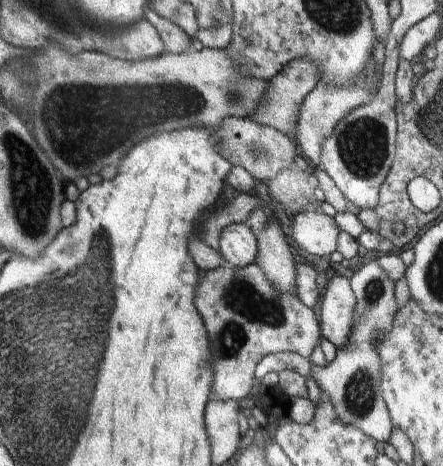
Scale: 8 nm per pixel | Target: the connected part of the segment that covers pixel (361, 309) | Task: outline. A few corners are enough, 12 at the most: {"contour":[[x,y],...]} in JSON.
{"contour":[[376,259],[349,284],[356,328],[314,382],[342,424],[393,430],[377,344],[397,312]]}

